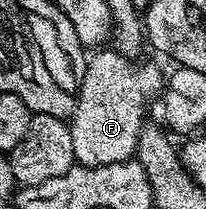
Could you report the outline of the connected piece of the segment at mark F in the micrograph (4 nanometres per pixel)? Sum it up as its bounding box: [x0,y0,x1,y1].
[69,50,164,168]

